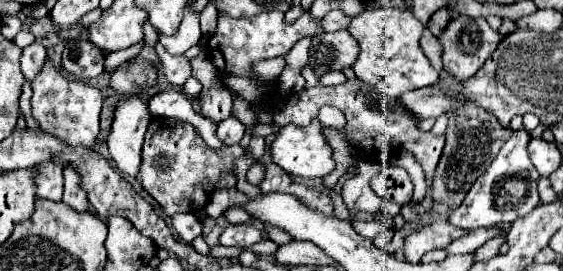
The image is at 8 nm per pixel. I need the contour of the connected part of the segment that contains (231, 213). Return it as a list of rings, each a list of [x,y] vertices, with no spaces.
[[[235,207],[227,209],[225,217],[227,217],[227,221],[233,223],[233,225],[241,225],[241,223],[245,223],[245,221],[251,219],[251,217],[247,217],[247,211],[245,211],[245,209],[235,209]]]

